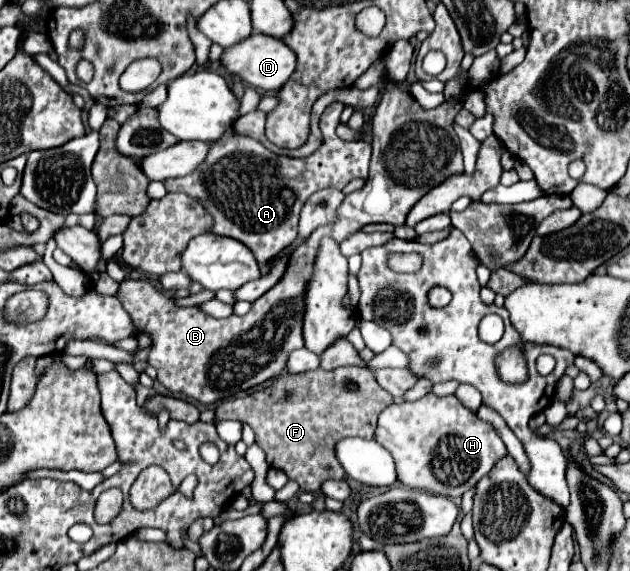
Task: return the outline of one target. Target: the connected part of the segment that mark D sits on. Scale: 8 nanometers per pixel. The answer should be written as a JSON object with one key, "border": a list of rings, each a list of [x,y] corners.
{"border":[[[253,33],[249,39],[243,39],[235,47],[225,49],[225,53],[221,55],[221,63],[229,73],[237,73],[243,83],[253,85],[255,89],[279,91],[279,87],[283,87],[287,83],[287,79],[293,75],[295,65],[297,65],[297,57],[283,43],[283,39],[263,35],[263,33]]]}

